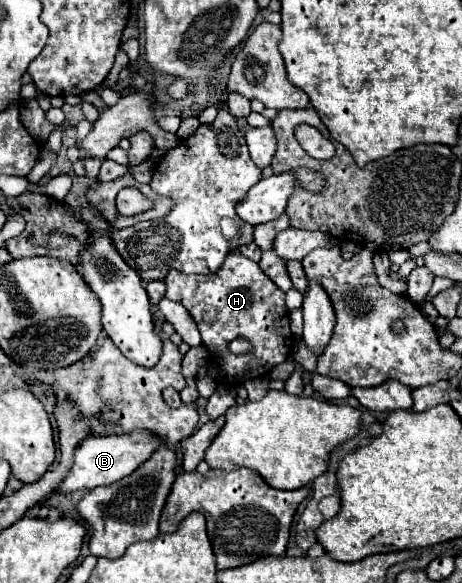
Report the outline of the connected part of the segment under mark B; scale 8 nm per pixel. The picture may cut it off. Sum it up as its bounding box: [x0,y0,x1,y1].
[56,432,158,494]

